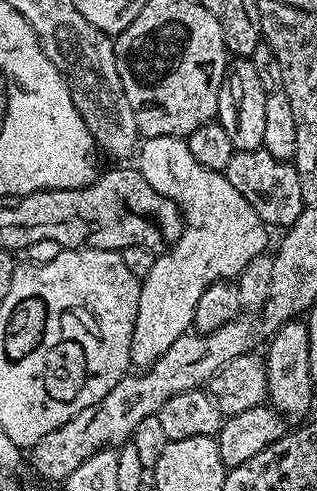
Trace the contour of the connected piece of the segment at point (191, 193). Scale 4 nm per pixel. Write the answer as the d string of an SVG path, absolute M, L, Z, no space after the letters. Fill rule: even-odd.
M150 136L140 145L139 167L143 178L159 190L167 198L176 202L181 210L185 222L185 231L177 239L172 248L158 255L155 266L151 266L151 274L147 274L141 286L137 313L135 314L135 326L131 344L145 344L145 352L157 352L161 356L161 348L169 348L175 338L185 335L193 328L193 315L195 314L195 302L199 302L199 294L207 290L217 280L232 281L241 275L254 260L262 255L265 248L265 232L267 225L261 221L259 214L251 210L247 198L227 182L224 172L207 170L205 166L199 166L195 157L191 155L188 143L180 136Z

